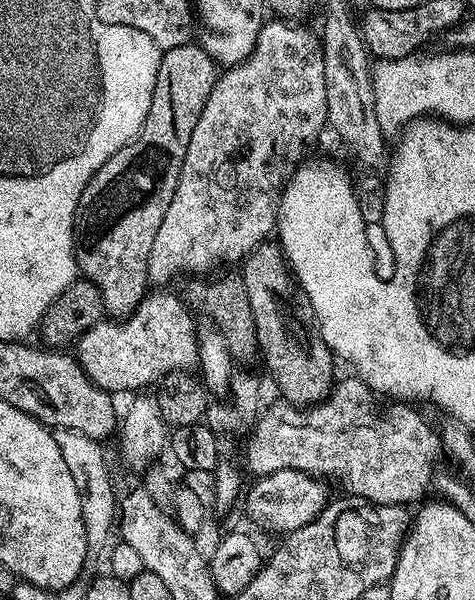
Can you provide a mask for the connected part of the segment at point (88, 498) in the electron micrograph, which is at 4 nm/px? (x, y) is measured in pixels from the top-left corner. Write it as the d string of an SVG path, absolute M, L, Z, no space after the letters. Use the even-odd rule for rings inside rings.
M56 427L54 429L57 446L61 449L61 456L64 457L65 464L68 465L69 472L72 473L73 482L79 488L81 496L81 516L85 524L86 538L86 564L84 569L97 570L101 566L106 567L111 559L110 546L111 530L113 528L113 518L115 516L115 494L111 488L111 478L105 460L105 454L100 441L87 438L81 433L73 434L67 429Z

